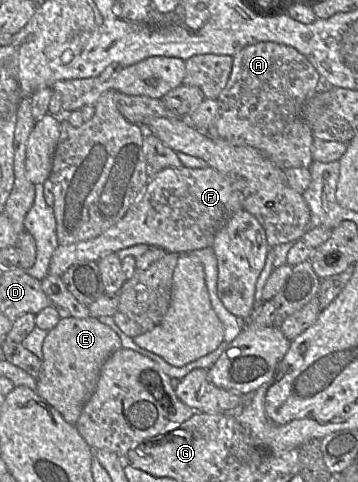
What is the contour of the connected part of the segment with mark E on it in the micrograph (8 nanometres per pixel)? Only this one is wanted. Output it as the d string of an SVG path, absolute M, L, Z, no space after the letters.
M98 318L61 319L48 331L42 345L42 369L35 392L53 406L70 424L77 422L81 411L94 393L101 368L108 357L122 349L120 337Z

